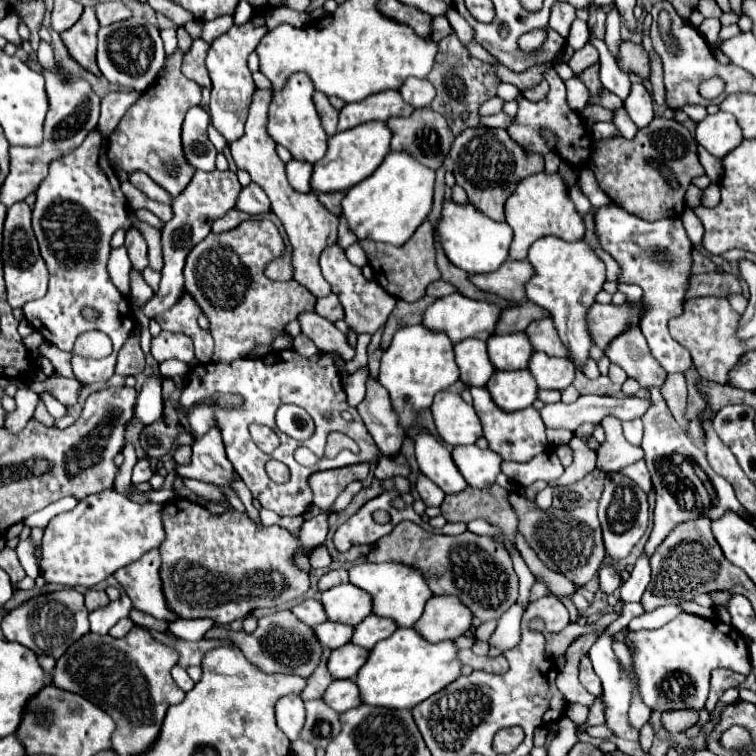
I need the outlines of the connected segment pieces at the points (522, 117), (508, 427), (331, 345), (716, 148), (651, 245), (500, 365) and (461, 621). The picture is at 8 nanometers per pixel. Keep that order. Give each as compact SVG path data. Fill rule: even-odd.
M549 68L547 72L545 72L545 80L549 82L549 86L551 86L551 90L549 90L549 94L547 94L547 98L543 98L541 102L529 102L529 100L525 100L523 96L519 96L517 98L517 102L519 102L519 112L517 112L517 116L515 116L515 124L513 126L509 126L507 128L507 132L511 134L511 138L515 138L515 142L519 142L525 150L529 150L529 152L537 152L537 154L547 154L547 152L551 152L551 148L545 144L545 140L541 138L541 128L549 128L549 130L553 130L553 134L557 136L557 144L555 144L555 152L563 158L563 160L567 160L569 164L573 164L573 166L583 166L583 164L587 164L587 160L589 160L589 136L587 136L587 132L585 132L585 126L583 126L583 120L581 120L581 116L577 114L577 112L573 112L569 106L567 106L567 102L565 102L565 84L563 84L563 80L557 76L557 72L553 70L553 68Z
M471 386L471 396L473 396L473 408L477 410L477 416L483 424L483 436L489 440L489 448L497 454L501 454L503 460L515 460L515 462L527 462L527 458L533 458L541 454L541 450L547 448L547 438L545 438L545 424L539 416L539 410L533 406L517 412L505 412L501 410L487 388L475 388Z
M301 314L301 332L313 340L321 352L337 352L345 362L353 360L355 350L349 346L347 336L335 328L333 322L321 318L319 314Z
M717 112L697 124L697 142L713 156L723 158L743 142L741 126L729 112Z
M611 202L607 208L597 208L595 212L597 236L603 246L621 266L619 282L637 284L645 292L647 312L641 320L641 332L647 338L651 354L667 372L685 374L691 368L691 354L669 336L667 322L683 310L685 284L691 276L691 242L685 234L681 218L663 218L647 222L621 210L617 202Z
M525 332L495 334L487 340L489 360L497 370L521 370L527 368L533 356L533 346Z
M451 594L433 596L425 604L423 616L415 622L415 630L429 642L455 640L471 628L471 610Z

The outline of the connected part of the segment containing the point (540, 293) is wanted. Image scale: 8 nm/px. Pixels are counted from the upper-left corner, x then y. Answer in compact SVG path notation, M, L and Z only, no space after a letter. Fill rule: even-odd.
M543 236L529 248L527 260L535 268L535 276L529 280L527 300L547 308L553 314L553 322L559 330L561 340L571 350L573 362L577 368L579 364L589 358L591 338L587 332L587 310L595 302L597 292L603 288L605 282L605 264L593 252L593 248L585 240L565 242L557 236Z

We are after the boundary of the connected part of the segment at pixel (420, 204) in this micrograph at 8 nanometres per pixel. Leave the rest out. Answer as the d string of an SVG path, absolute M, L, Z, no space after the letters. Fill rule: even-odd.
M389 152L381 166L343 198L343 216L357 238L373 238L393 246L405 244L427 218L433 204L435 172L421 166L407 152Z

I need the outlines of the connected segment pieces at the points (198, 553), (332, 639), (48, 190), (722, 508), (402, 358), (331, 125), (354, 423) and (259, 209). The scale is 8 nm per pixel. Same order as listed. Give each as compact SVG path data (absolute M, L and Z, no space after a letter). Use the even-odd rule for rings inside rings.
M171 500L165 504L165 532L167 532L167 540L161 544L159 552L161 552L161 580L163 580L163 590L165 590L165 598L169 602L169 608L179 616L179 618L213 618L217 624L229 624L237 618L245 618L249 616L253 610L257 608L277 608L277 606L283 606L287 602L291 602L293 598L301 598L307 590L309 590L309 572L301 570L295 562L293 562L293 556L299 552L299 550L305 550L307 554L311 554L311 550L315 550L317 546L321 546L327 538L327 516L325 514L319 514L311 520L305 520L301 524L301 530L299 534L291 534L289 530L281 528L281 526L257 526L247 512L237 512L237 510L231 510L227 514L221 514L221 516L215 516L215 514L209 514L203 506L197 506L195 502L189 502L189 500Z
M323 622L319 626L315 626L315 634L321 642L321 646L325 648L339 648L347 642L351 642L351 636L353 636L353 626L345 626L341 622Z
M121 90L109 92L101 99L97 128L89 133L87 140L77 150L73 150L73 154L69 154L69 158L57 158L49 164L49 176L37 188L37 202L33 208L33 230L41 248L41 256L47 262L51 280L49 290L41 300L33 300L23 306L25 318L45 336L45 340L65 352L71 352L77 336L87 330L107 332L113 342L113 352L103 360L73 356L73 374L83 386L107 382L115 374L119 346L123 346L125 338L129 338L131 330L135 328L131 306L127 298L121 296L121 292L113 286L105 268L111 252L109 242L115 230L123 226L129 228L127 202L109 164L107 146L109 136L139 96L141 92L137 90ZM83 308L93 308L101 318L83 318Z
M659 388L649 390L651 406L643 414L645 434L641 448L645 450L645 462L653 478L653 488L657 496L657 504L653 510L653 530L645 544L645 556L651 558L657 546L667 538L667 534L681 522L695 520L699 516L717 520L725 512L735 512L737 516L749 520L749 512L737 502L731 484L715 474L709 466L705 452L677 426L675 418L669 414ZM671 482L671 484L669 484Z
M423 324L407 326L397 330L391 346L383 352L383 364L379 372L379 382L389 390L393 408L401 416L401 424L411 428L415 424L415 412L429 408L433 396L439 390L449 388L459 380L459 368L455 364L453 342L445 332L427 330Z
M315 92L315 106L317 106L317 112L321 116L321 124L327 132L327 136L337 134L337 116L339 116L339 112L329 104L327 96Z
M281 350L275 354L267 354L263 360L261 358L255 358L255 360L239 358L237 362L231 362L231 364L197 364L189 372L191 372L189 384L181 394L181 404L183 404L183 408L187 408L187 418L189 418L189 424L193 430L193 438L195 440L201 438L201 434L205 434L205 430L209 430L209 426L217 422L221 428L223 442L225 442L227 458L233 464L235 471L241 476L249 490L253 492L253 496L259 498L261 506L277 512L279 516L296 517L305 514L305 510L313 498L309 484L307 484L307 478L315 470L341 468L341 466L351 466L351 464L359 464L359 462L371 464L371 462L377 462L381 458L381 450L373 442L371 434L365 430L361 416L357 414L355 408L351 408L347 404L347 396L343 392L339 372L333 366L331 354L319 352L313 358L303 358L293 350ZM215 394L219 394L219 396L221 394L239 394L245 398L245 404L237 406L237 408L215 406L215 404L211 404L211 398ZM295 396L299 396L299 398L295 398ZM287 402L305 402L309 416L313 420L317 420L315 434L311 438L311 442L313 442L311 450L319 460L327 460L323 456L323 448L325 448L325 438L331 430L337 430L343 434L353 434L353 440L359 444L361 452L351 454L347 450L347 454L337 454L337 458L333 458L333 460L341 460L343 464L315 464L315 468L299 466L293 458L293 452L297 448L297 440L289 438L287 434L283 434L275 428L275 412L281 404L287 404ZM325 412L331 412L333 418L325 420L325 416L323 416ZM249 424L269 426L281 440L279 448L275 448L273 454L263 454L249 436ZM267 460L283 462L289 468L291 478L285 484L275 484L265 472ZM269 482L271 482L271 488L269 488Z
M249 184L241 190L237 208L247 214L263 214L269 212L269 198L265 198L265 192L257 184Z

